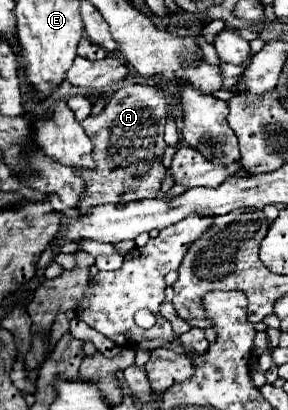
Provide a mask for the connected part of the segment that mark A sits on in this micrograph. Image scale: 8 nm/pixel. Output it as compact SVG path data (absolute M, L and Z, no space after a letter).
M129 83L129 85L123 85L121 89L117 89L111 95L107 107L99 115L87 117L81 123L85 133L93 141L93 157L95 157L97 167L95 169L71 167L71 169L75 169L75 173L79 173L79 177L83 177L83 183L85 183L83 197L77 205L77 209L91 209L91 207L103 205L103 203L127 203L127 201L133 201L133 199L153 199L153 197L157 197L159 185L161 185L161 181L165 179L165 173L167 173L167 169L161 163L165 147L167 147L165 141L163 141L165 117L167 117L167 101L165 101L165 91L159 85Z

